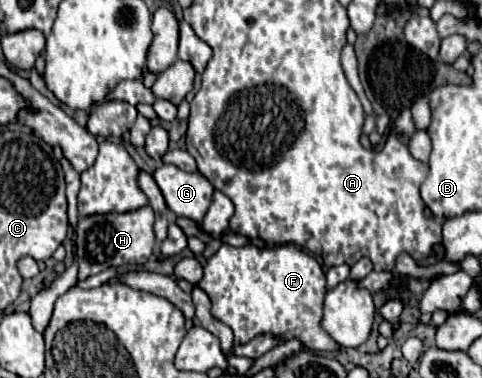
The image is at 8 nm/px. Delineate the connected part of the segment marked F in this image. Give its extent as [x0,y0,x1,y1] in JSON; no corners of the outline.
[198,243,342,351]

